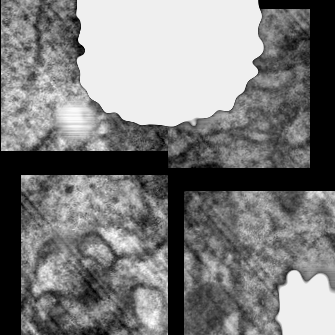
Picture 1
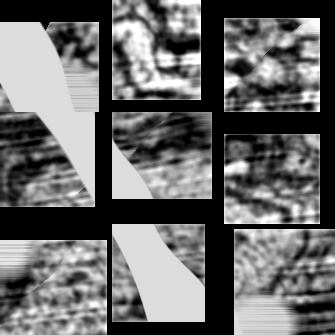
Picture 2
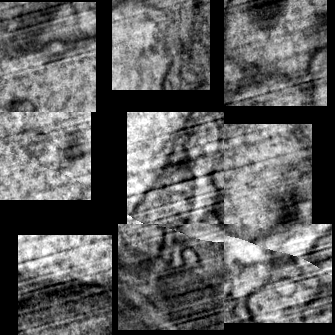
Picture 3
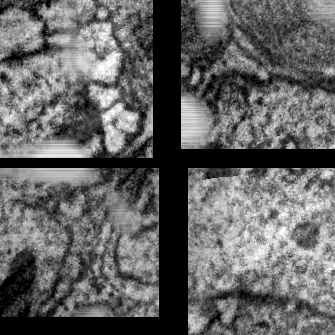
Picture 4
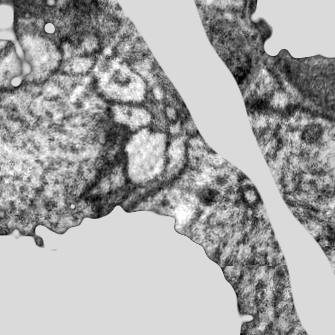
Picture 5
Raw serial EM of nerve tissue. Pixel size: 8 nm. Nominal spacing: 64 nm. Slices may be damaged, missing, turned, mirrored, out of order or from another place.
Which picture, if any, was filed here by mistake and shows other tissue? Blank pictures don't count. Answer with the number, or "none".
none

